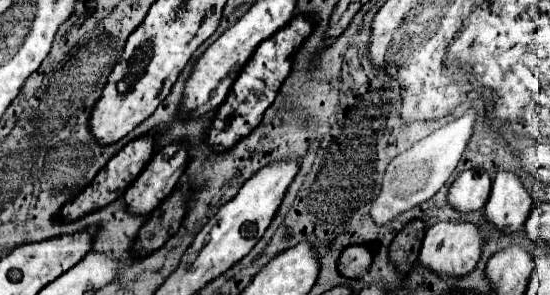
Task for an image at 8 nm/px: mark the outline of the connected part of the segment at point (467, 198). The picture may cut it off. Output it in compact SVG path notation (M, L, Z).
M485 169L463 171L449 189L449 203L461 211L481 209L491 193L491 177Z

